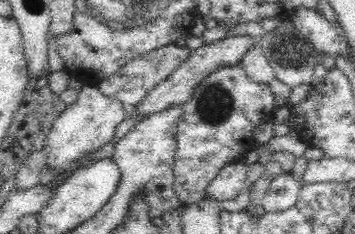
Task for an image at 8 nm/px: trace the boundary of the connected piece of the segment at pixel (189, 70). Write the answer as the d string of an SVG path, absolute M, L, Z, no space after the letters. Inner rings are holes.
M248 35L228 36L213 43L204 43L194 52L191 52L189 57L178 68L175 68L166 80L163 80L150 90L136 107L127 109L128 116L135 116L135 118L143 121L162 109L170 108L170 105L182 105L188 102L192 98L194 88L206 76L210 76L216 68L222 68L222 66L238 66L238 64L241 64L244 54L255 44L257 44L257 40Z

